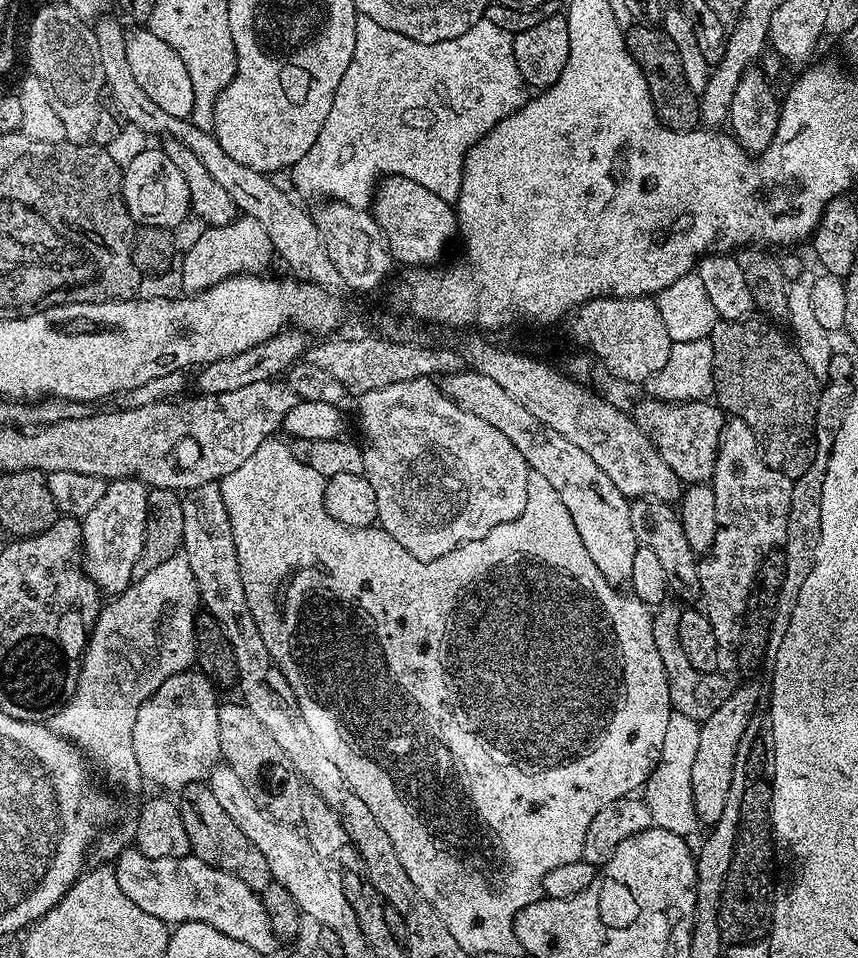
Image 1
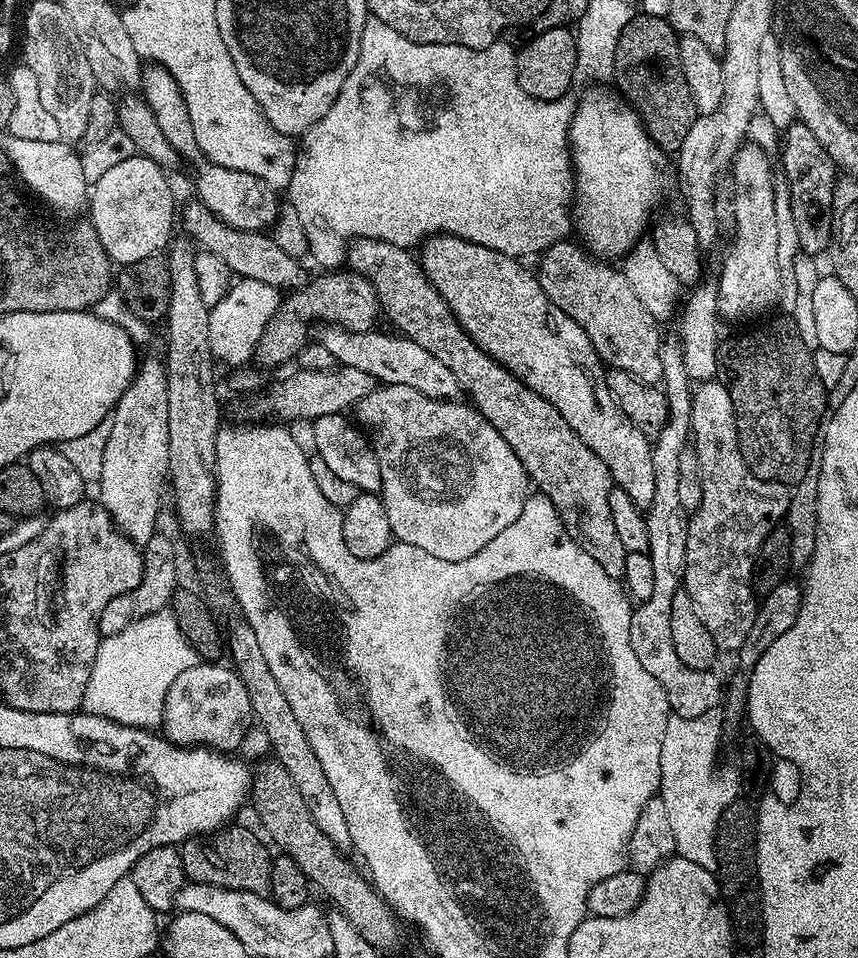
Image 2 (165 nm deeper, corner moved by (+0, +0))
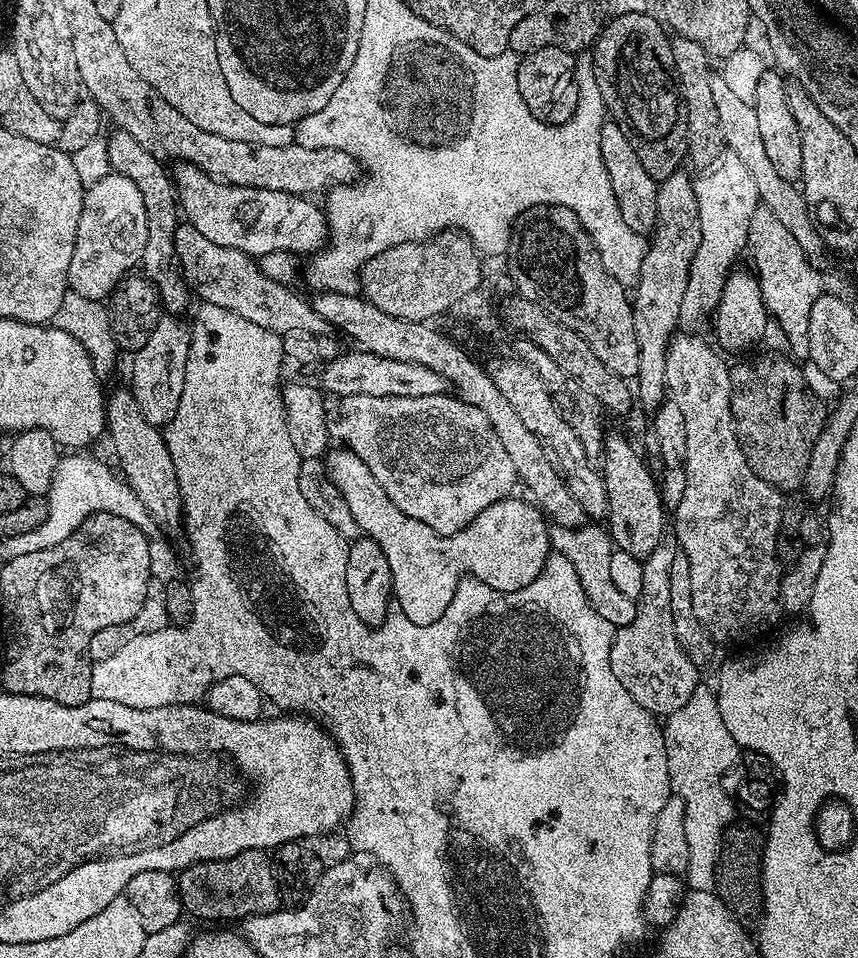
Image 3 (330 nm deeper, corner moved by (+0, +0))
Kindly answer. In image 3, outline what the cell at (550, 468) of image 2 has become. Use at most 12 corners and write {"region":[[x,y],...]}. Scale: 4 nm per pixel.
{"region":[[599,523],[556,526],[550,548],[578,570],[590,606],[613,629],[636,602],[610,582],[612,537]]}

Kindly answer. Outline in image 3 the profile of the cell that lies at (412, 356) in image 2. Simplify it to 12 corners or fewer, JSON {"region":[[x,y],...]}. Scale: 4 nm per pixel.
{"region":[[177,223],[184,281],[203,303],[277,332],[330,332],[242,250]]}

